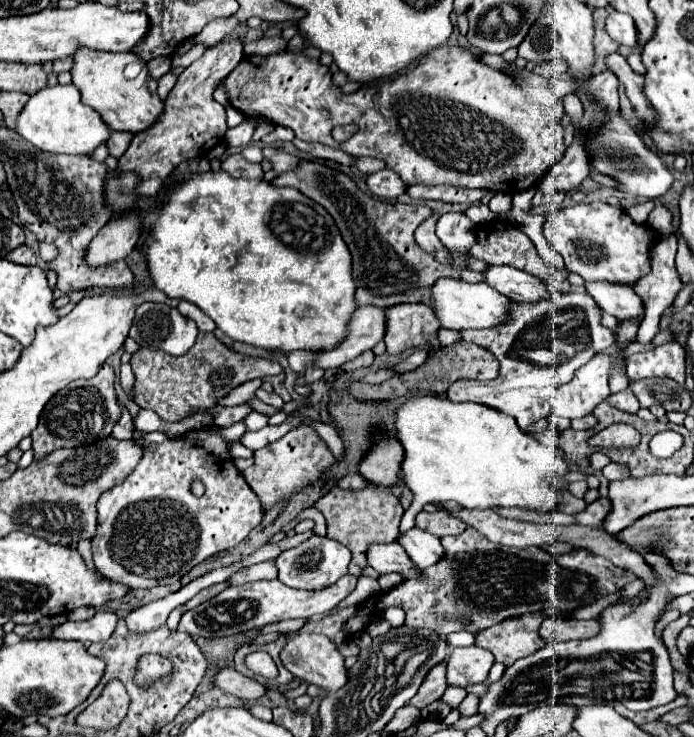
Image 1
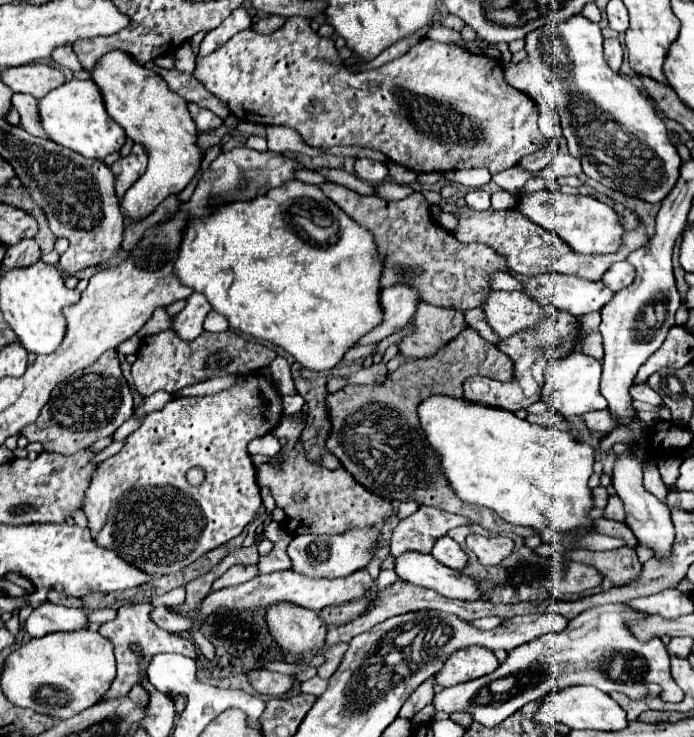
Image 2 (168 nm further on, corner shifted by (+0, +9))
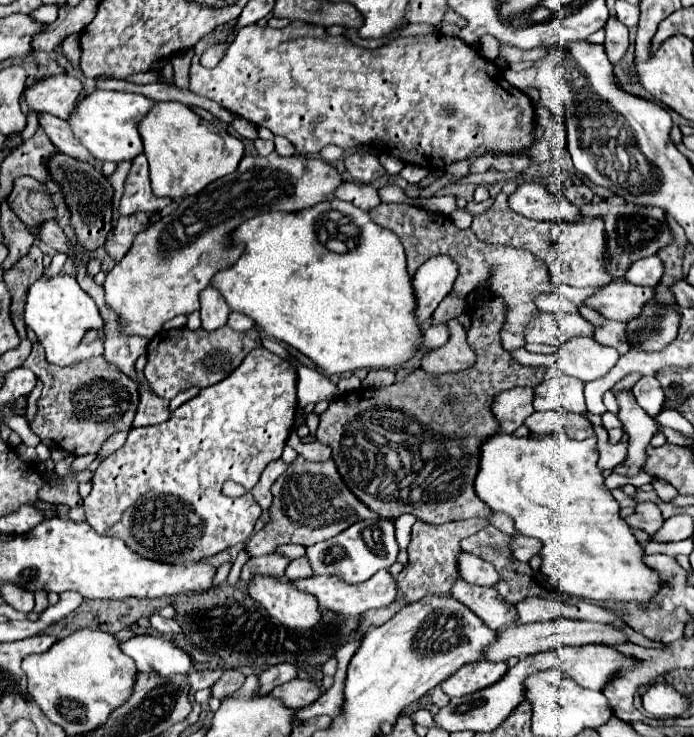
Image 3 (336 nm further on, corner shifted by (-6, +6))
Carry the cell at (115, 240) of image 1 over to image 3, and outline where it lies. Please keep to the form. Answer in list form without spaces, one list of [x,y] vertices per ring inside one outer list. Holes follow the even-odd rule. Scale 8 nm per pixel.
[[[154,101],[154,107],[138,123],[144,155],[150,163],[152,193],[156,197],[188,197],[208,183],[236,171],[244,145],[230,133],[220,133],[212,123],[198,117],[188,105],[178,101]]]

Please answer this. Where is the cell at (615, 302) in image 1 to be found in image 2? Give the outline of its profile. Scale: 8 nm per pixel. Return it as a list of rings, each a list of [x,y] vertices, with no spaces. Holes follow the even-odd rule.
[[[618,262],[618,264],[612,264],[610,266],[610,272],[606,272],[606,276],[602,278],[602,282],[612,290],[612,292],[618,292],[626,286],[630,286],[634,282],[634,266],[630,266],[628,262]]]

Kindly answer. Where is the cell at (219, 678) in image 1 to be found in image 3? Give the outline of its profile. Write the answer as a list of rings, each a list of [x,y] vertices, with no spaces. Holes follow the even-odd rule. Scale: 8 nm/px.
[[[292,679],[280,687],[274,687],[268,695],[280,699],[290,709],[300,709],[300,707],[314,703],[320,697],[320,689],[312,681]]]

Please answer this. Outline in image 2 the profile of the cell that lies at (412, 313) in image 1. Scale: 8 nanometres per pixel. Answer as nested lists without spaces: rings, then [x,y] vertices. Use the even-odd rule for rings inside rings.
[[[426,302],[418,306],[412,324],[414,334],[400,340],[400,354],[406,358],[430,358],[466,328],[460,310],[440,308]]]

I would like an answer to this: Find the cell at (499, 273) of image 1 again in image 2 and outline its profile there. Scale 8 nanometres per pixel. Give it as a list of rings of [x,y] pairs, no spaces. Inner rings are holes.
[[[566,274],[526,278],[524,286],[528,296],[534,296],[534,300],[540,300],[540,304],[552,304],[558,310],[570,312],[572,316],[602,310],[614,296],[614,292],[600,282]]]

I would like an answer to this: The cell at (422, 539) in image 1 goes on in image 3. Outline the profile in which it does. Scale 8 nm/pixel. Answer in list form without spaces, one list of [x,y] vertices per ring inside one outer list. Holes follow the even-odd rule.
[[[468,551],[460,553],[458,575],[464,581],[474,583],[474,585],[494,585],[498,581],[496,569],[488,561],[484,561],[484,559],[468,553]]]

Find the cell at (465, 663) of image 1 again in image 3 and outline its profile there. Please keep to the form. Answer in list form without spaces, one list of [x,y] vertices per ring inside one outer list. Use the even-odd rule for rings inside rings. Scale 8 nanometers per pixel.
[[[486,659],[466,663],[442,683],[442,689],[450,697],[462,697],[496,683],[506,673],[506,669],[506,663],[488,663]]]

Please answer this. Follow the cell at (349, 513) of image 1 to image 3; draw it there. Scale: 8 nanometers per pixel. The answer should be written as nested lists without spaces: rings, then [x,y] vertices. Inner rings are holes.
[[[296,459],[288,465],[284,475],[276,479],[276,483],[272,485],[274,503],[270,507],[270,523],[266,523],[264,529],[246,543],[246,551],[252,557],[268,555],[282,543],[296,543],[304,547],[314,545],[338,535],[348,525],[354,525],[356,519],[380,519],[380,515],[376,515],[370,507],[364,507],[364,503],[360,503],[360,499],[356,499],[356,495],[348,491],[348,485],[340,479],[334,461],[326,461],[324,465],[324,475],[310,475],[308,461]]]

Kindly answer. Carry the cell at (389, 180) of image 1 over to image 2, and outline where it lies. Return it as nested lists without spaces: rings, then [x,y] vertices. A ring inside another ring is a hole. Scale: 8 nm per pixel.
[[[358,158],[354,162],[354,176],[372,184],[378,184],[382,180],[386,180],[388,176],[388,168],[382,162],[374,162],[370,158]]]

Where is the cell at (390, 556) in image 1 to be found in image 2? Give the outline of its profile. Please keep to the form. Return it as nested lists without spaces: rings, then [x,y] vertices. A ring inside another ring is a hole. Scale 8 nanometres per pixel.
[[[406,552],[406,556],[396,558],[396,574],[416,586],[432,588],[446,598],[474,602],[482,598],[482,590],[478,582],[464,574],[438,564],[432,556],[422,556],[416,552]]]

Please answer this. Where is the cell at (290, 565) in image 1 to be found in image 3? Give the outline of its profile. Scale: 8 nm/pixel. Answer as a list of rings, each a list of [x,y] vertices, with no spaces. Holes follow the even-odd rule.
[[[388,519],[378,521],[358,521],[340,535],[314,543],[306,549],[306,557],[316,575],[336,575],[346,583],[362,583],[370,579],[376,571],[388,569],[398,555],[398,543],[394,537],[394,523]]]

